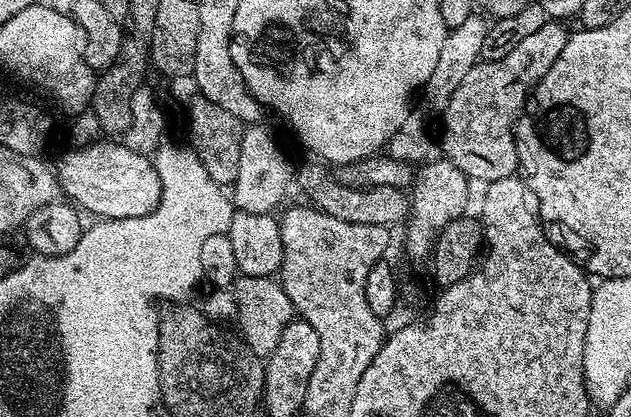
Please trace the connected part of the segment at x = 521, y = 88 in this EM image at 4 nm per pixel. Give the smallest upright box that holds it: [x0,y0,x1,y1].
[442,20,569,184]

